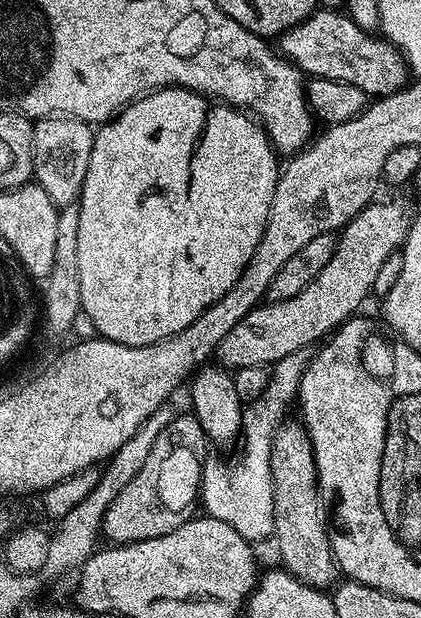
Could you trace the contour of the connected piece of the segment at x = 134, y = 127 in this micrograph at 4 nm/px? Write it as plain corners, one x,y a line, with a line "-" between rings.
155,89
126,105
120,113
104,122
94,132
91,159
87,163
87,175
81,188
83,200
79,204
77,252
81,308
84,316
89,316
90,323
97,328
96,332
105,340
115,343
150,345
183,331
183,327
195,323
195,319
199,319
199,315
203,315
203,311
207,311
211,303
223,299
223,295
227,295
227,291
235,287
235,279
243,275
243,267
247,267
251,255
255,255
255,247
259,247
259,239
263,239
271,199
275,195
279,176
277,160
279,157
269,142
269,136
250,114
234,109
232,105
218,103
203,93
194,93
192,89

